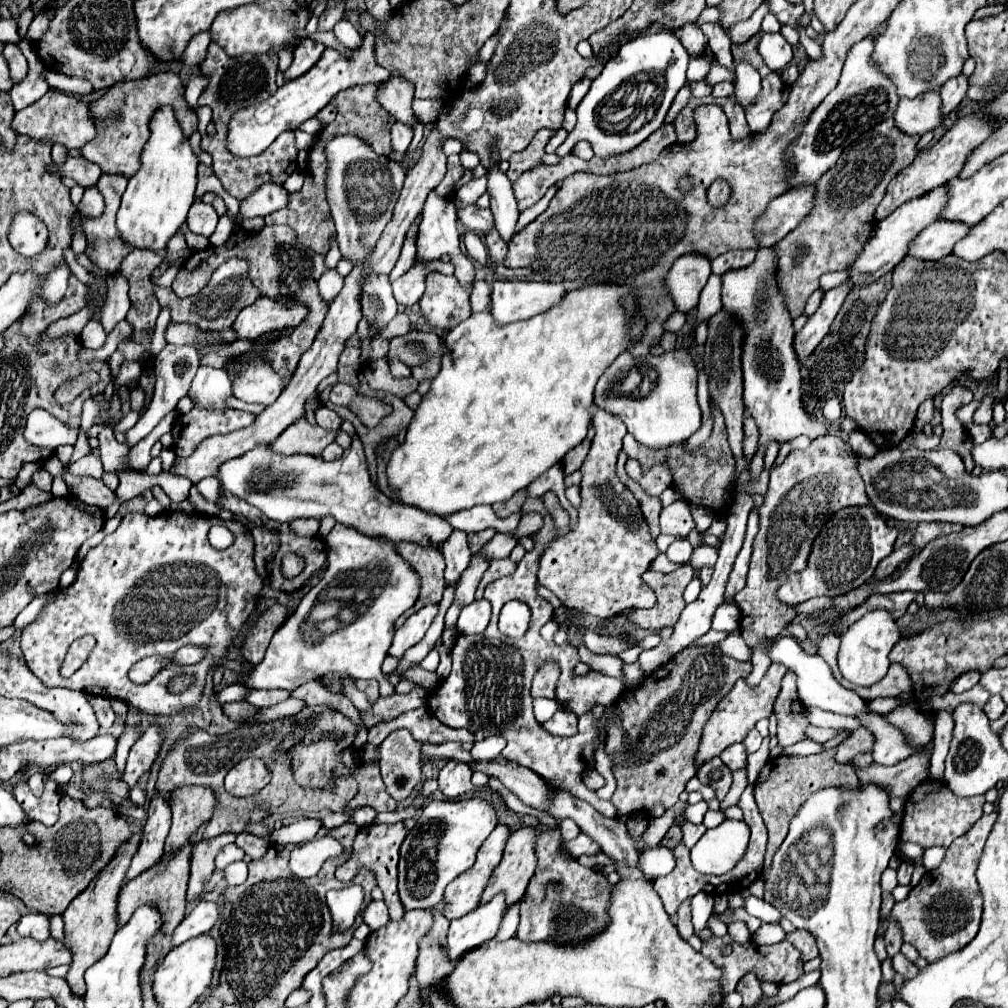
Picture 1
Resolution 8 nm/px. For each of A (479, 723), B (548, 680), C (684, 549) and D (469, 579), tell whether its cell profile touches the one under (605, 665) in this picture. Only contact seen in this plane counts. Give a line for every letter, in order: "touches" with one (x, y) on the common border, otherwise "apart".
A: touches (607, 675)
B: apart
C: apart
D: apart

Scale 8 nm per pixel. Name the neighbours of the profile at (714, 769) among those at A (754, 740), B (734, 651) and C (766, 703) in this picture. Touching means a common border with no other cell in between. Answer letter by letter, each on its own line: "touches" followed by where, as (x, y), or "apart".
A: apart
B: apart
C: touches (708, 759)

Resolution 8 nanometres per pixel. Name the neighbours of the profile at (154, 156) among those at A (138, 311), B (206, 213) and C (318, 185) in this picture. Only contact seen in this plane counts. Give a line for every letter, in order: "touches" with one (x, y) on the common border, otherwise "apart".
A: touches (146, 250)
B: touches (189, 209)
C: apart

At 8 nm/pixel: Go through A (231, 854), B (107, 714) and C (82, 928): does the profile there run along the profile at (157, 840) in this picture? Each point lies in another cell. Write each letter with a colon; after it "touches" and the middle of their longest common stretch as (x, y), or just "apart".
A: apart
B: apart
C: touches (134, 854)

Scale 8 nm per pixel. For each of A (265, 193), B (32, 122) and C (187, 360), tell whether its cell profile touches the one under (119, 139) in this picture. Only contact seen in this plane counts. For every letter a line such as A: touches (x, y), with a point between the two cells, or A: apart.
A: apart
B: touches (93, 126)
C: apart

